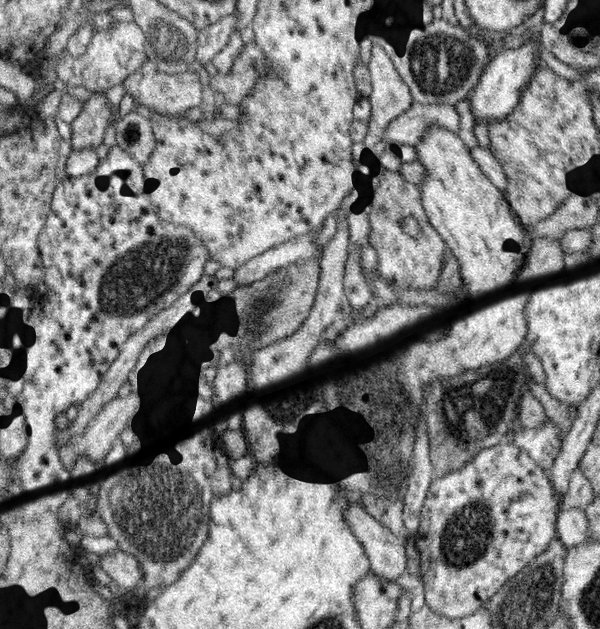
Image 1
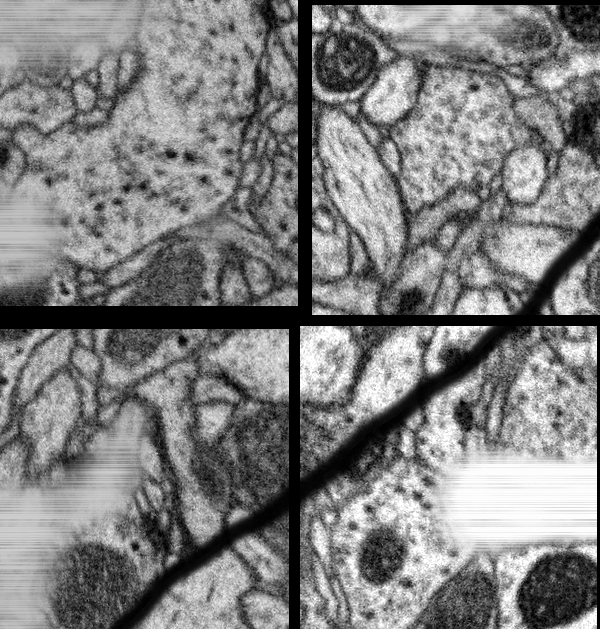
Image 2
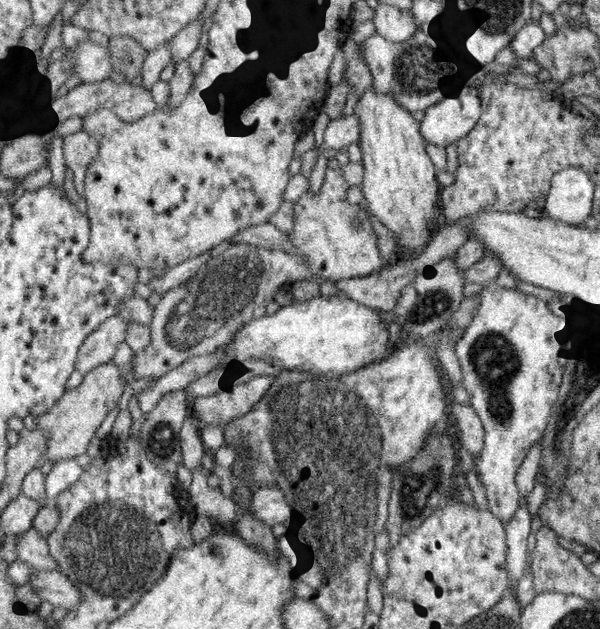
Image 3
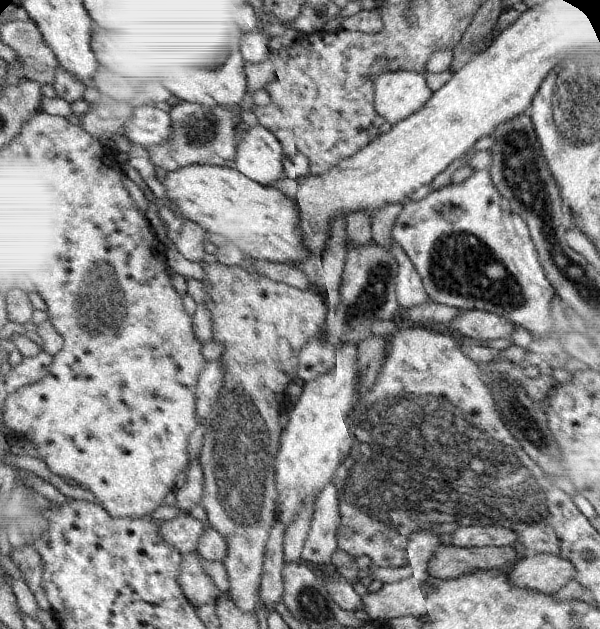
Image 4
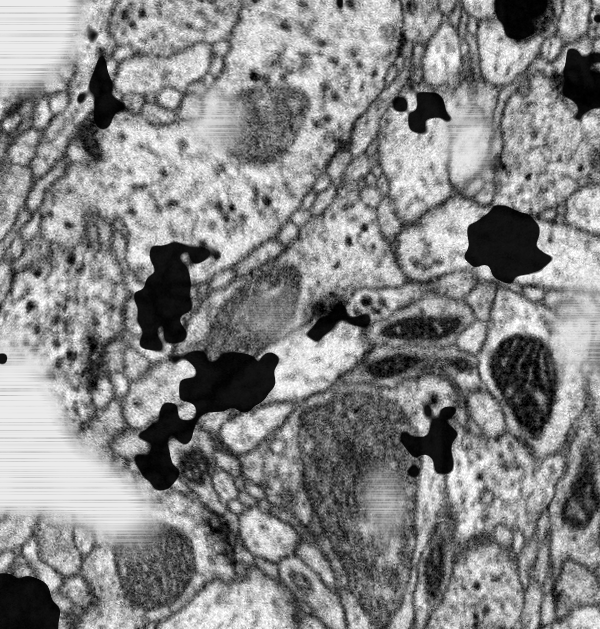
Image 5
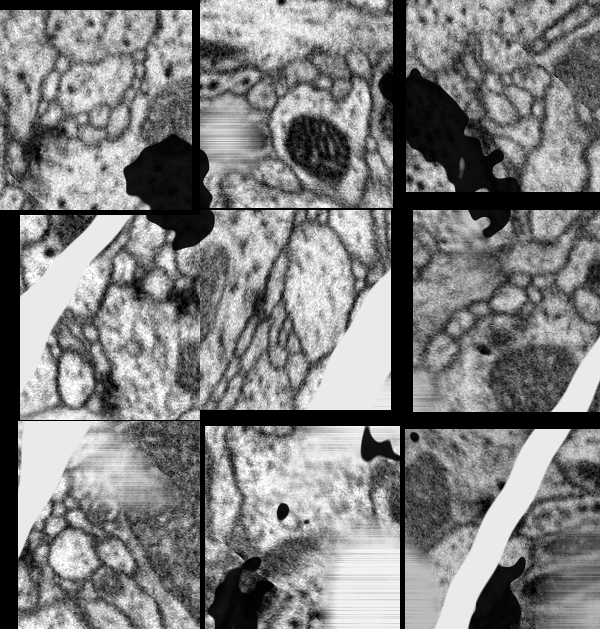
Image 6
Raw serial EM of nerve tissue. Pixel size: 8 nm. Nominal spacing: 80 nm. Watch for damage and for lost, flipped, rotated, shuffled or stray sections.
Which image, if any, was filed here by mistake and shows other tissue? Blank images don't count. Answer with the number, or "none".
none

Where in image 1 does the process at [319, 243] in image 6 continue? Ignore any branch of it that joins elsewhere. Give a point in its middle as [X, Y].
[467, 209]

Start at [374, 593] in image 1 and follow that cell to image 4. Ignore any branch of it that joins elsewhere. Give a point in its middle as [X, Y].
[546, 571]

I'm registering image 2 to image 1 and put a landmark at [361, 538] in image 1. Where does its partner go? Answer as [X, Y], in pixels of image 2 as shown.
[257, 556]

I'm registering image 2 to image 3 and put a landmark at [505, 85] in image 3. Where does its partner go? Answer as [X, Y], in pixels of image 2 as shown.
[436, 66]

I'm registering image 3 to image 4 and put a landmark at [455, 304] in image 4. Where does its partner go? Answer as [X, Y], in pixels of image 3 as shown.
[461, 384]

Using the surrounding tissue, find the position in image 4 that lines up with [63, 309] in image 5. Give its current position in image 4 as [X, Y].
[115, 589]

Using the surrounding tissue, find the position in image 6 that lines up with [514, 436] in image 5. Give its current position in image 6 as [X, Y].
[315, 202]

